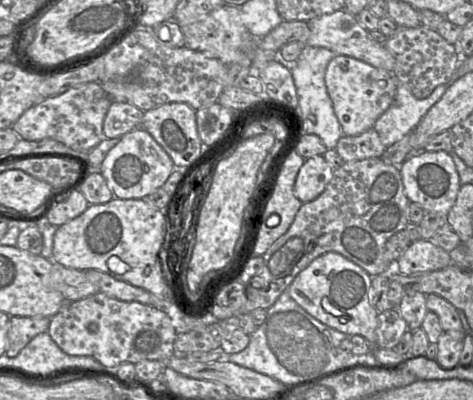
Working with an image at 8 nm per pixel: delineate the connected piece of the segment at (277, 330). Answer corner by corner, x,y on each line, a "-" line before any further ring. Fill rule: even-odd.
287,289
281,293
277,301
266,310
265,321
249,335
247,347
235,354
227,355
229,362
267,375
283,384
299,382
325,372
338,372
350,368
357,363
367,367
374,367
377,362
372,351
364,355
354,355
351,352
341,351
340,343
349,335
333,329
308,314
288,294

